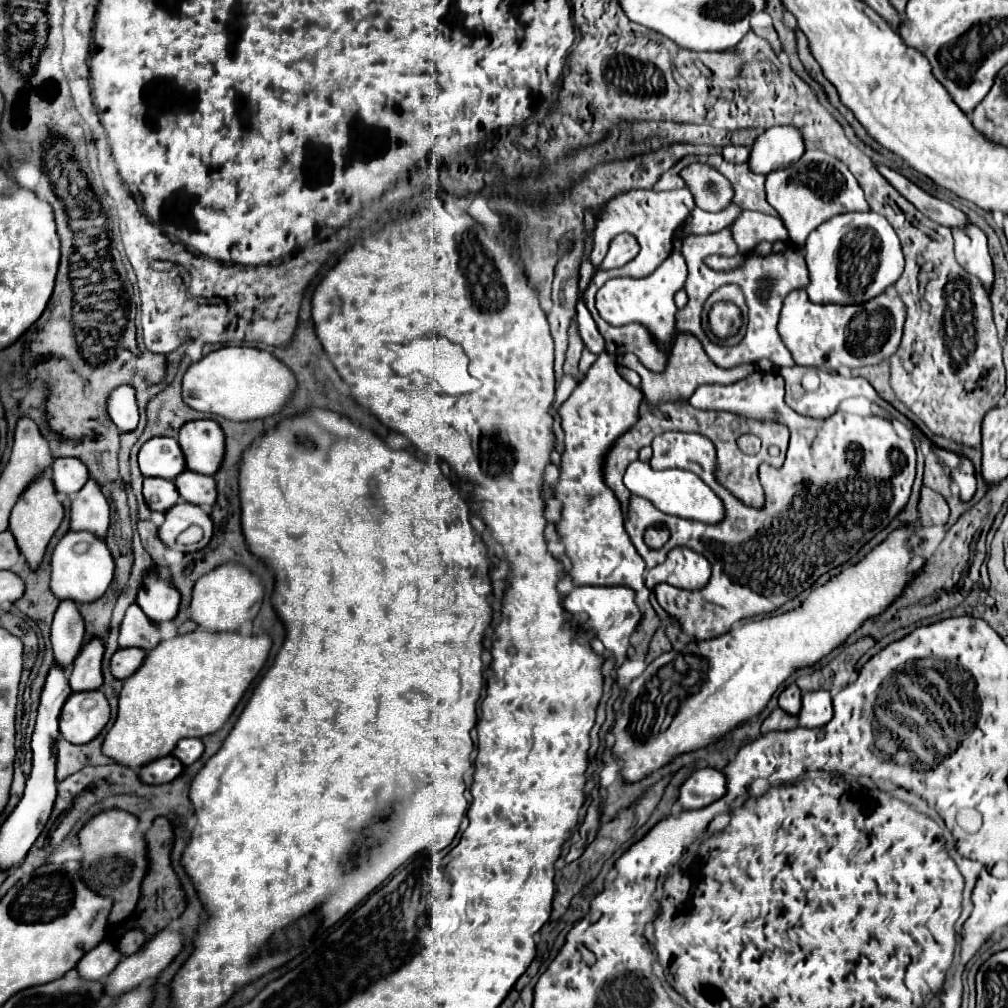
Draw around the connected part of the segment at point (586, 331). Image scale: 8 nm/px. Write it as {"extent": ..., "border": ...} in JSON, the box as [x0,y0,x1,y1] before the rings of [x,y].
{"extent":[577,298,605,354],"border":[[[579,298],[579,304],[577,304],[577,322],[579,322],[579,332],[581,332],[581,338],[585,342],[585,346],[593,352],[593,354],[601,354],[605,350],[605,340],[603,336],[599,334],[589,310],[585,308],[583,304],[583,298]]]}

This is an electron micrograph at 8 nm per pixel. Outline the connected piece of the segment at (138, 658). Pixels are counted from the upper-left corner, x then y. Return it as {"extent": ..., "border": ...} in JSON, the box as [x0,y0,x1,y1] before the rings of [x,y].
{"extent":[111,648,145,680],"border":[[[119,648],[111,658],[111,674],[119,680],[129,678],[145,660],[145,650],[141,648]]]}

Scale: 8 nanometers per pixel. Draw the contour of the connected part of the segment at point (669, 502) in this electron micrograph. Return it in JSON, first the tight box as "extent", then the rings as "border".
{"extent":[623,460,723,524],"border":[[[635,460],[626,469],[623,483],[631,494],[637,494],[637,496],[651,500],[665,514],[691,518],[691,520],[699,520],[699,522],[705,522],[705,524],[715,524],[719,518],[723,518],[723,502],[713,494],[711,488],[707,488],[701,482],[699,476],[695,476],[689,470],[655,472],[655,470],[651,470],[651,466],[647,462]]]}

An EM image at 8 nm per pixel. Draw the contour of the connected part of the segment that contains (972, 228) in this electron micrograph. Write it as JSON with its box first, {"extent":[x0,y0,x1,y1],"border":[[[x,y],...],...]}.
{"extent":[951,222,993,290],"border":[[[967,222],[965,228],[951,228],[955,238],[955,256],[959,264],[981,278],[983,286],[991,290],[993,284],[993,262],[987,252],[987,236],[975,224]]]}

